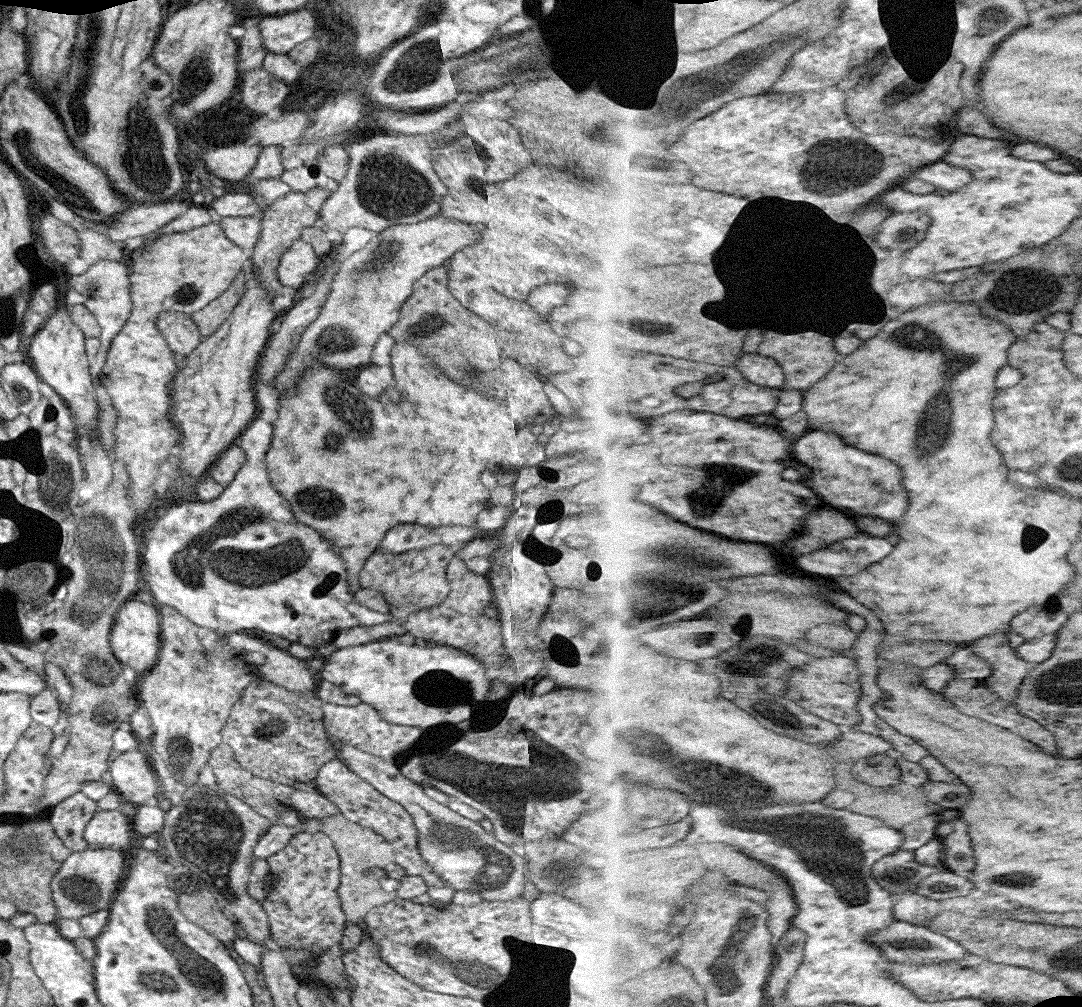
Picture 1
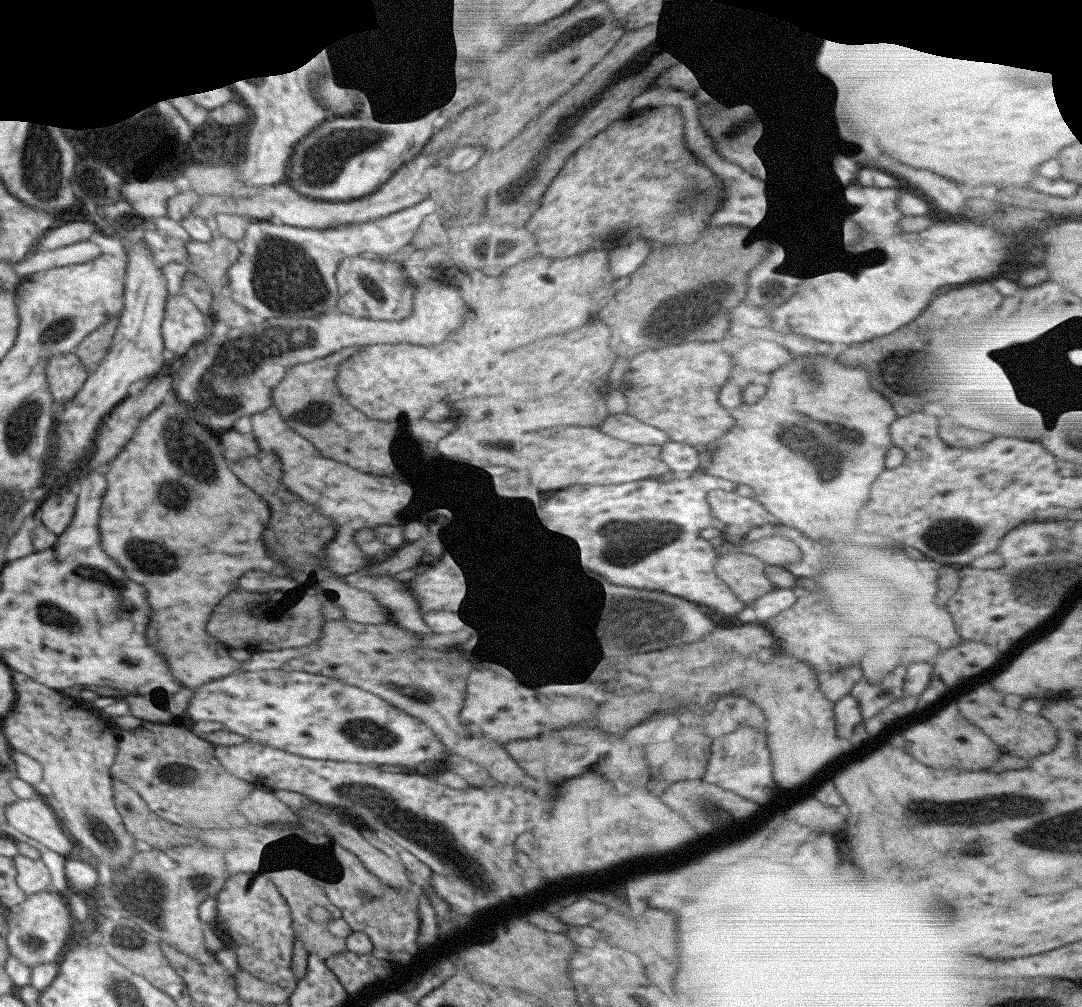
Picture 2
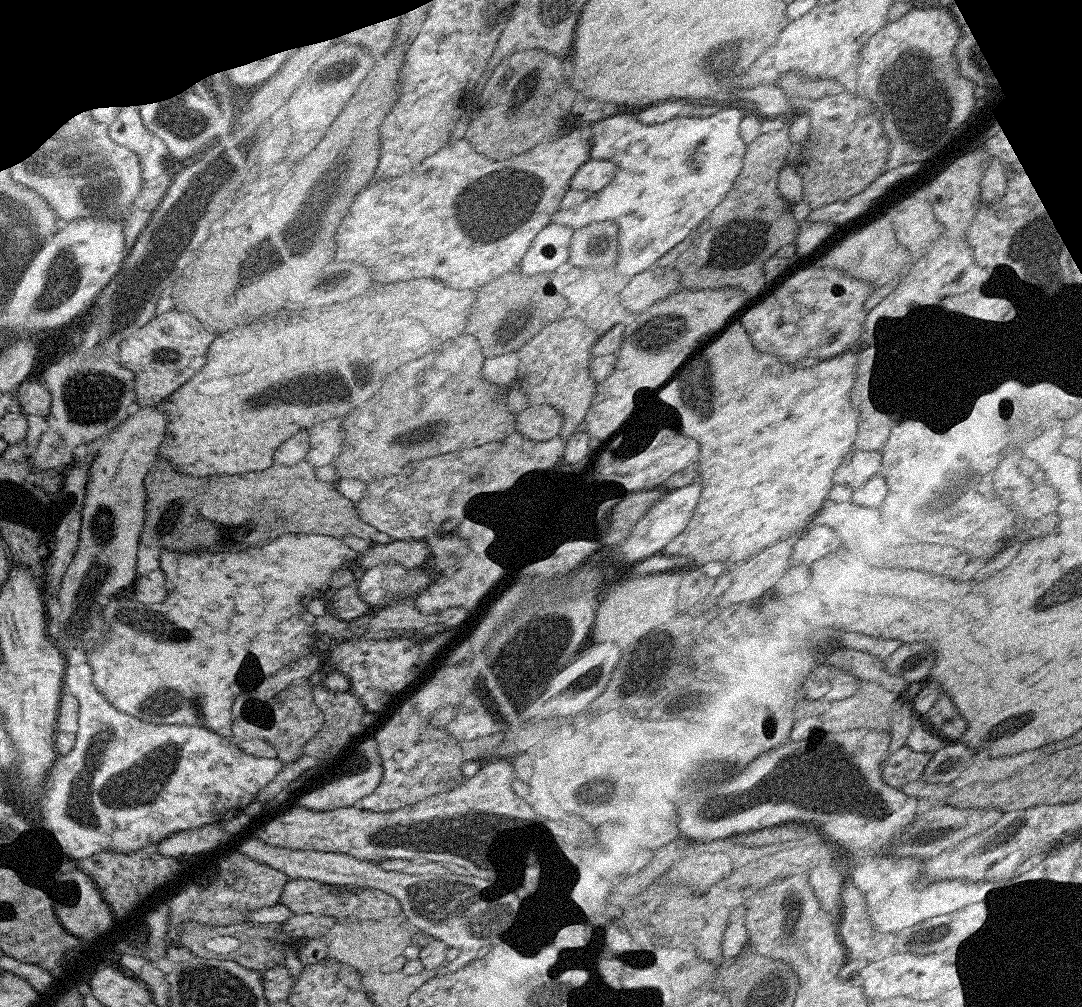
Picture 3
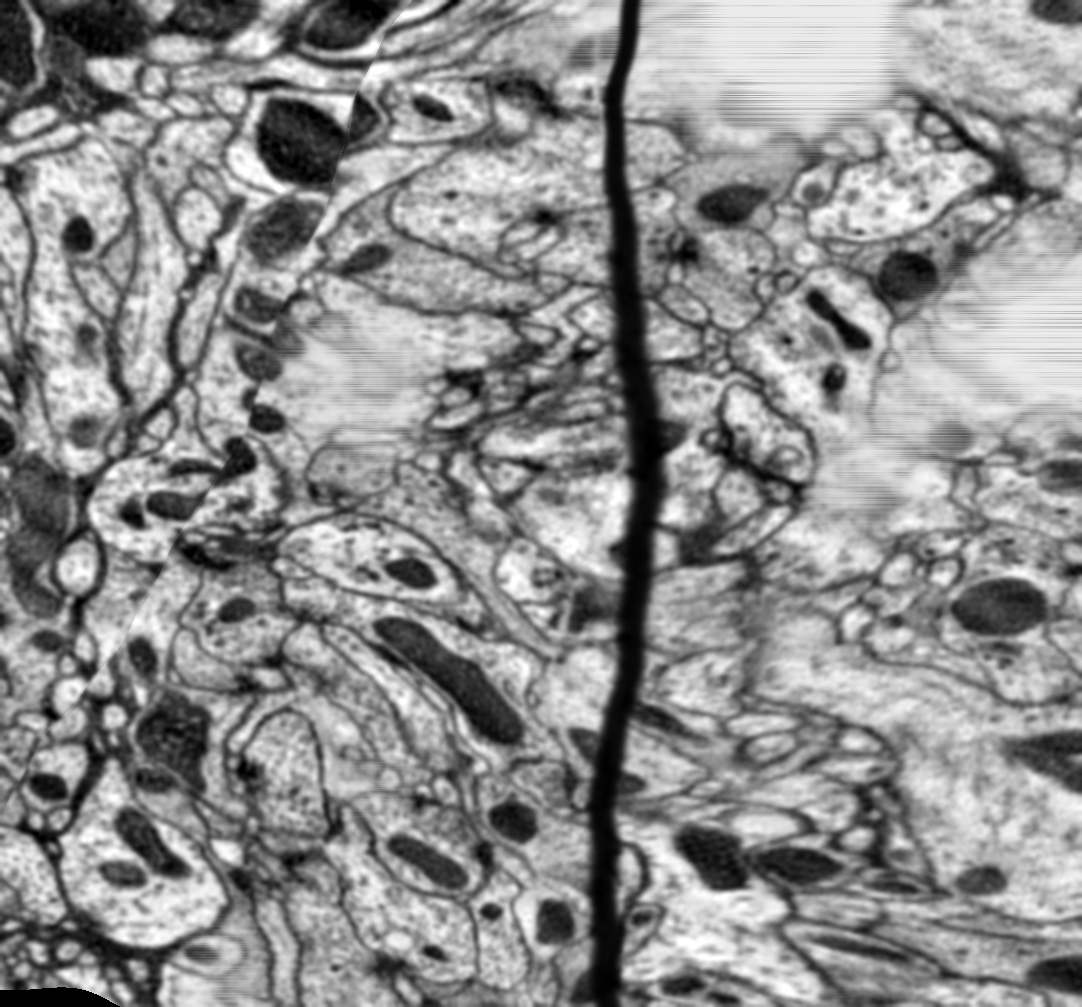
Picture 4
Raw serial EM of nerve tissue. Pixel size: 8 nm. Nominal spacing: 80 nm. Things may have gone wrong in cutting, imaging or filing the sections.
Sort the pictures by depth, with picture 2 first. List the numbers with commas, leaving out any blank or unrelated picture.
2, 4, 1, 3

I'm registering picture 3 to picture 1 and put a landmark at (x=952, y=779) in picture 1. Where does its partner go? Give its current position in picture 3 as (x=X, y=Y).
(x=892, y=647)

